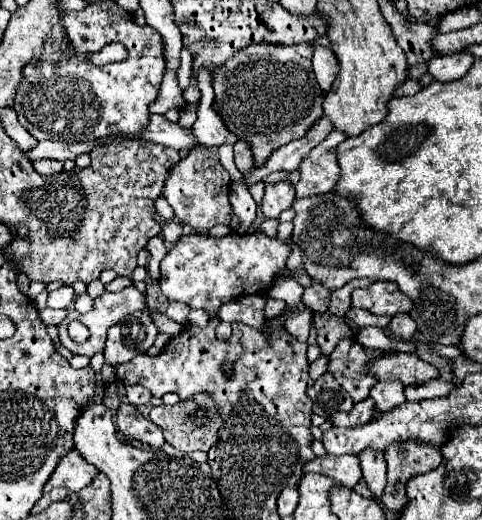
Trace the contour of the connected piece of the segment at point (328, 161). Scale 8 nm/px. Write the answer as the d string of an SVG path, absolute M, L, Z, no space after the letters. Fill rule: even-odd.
M331 131L323 143L319 143L313 151L305 155L303 163L299 165L301 179L295 185L297 195L321 195L333 191L331 187L337 183L339 167L335 155L329 151L331 147L339 145L345 137L347 135L343 135L341 131Z

